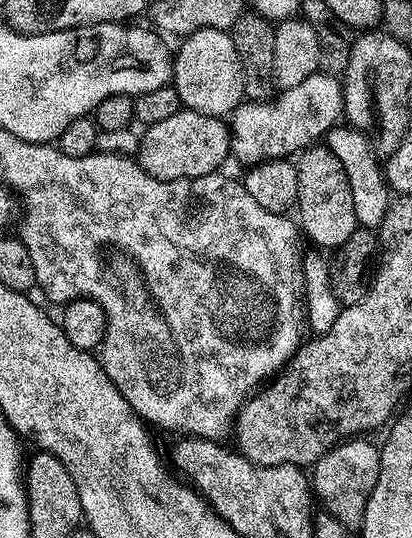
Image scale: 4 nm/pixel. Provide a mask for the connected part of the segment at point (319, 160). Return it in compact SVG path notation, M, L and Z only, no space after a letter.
M327 146L305 148L295 157L294 163L298 170L298 198L295 211L300 212L300 216L298 215L299 227L307 239L309 236L317 244L313 244L317 249L335 250L338 246L342 246L342 242L346 242L346 238L350 238L350 234L354 234L354 230L358 227L354 214L354 198L348 181L349 169L344 169L345 161L341 157L335 156Z

